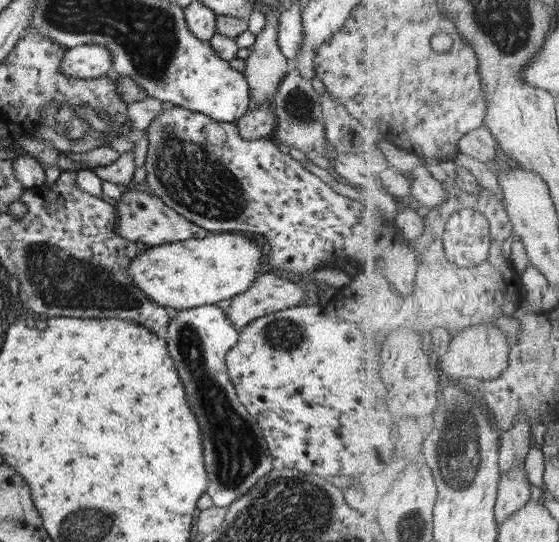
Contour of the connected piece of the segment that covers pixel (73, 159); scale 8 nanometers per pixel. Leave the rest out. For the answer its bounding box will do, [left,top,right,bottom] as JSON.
[57,146,120,170]

